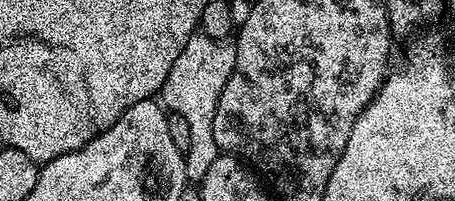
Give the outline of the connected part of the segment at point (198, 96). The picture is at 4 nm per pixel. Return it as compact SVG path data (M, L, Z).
M198 30L188 38L184 50L180 50L180 58L172 62L172 70L168 70L168 78L164 78L160 93L162 107L167 113L180 114L180 118L188 122L190 142L184 153L187 181L201 182L220 154L216 138L212 138L212 118L216 118L220 94L224 94L224 86L228 86L228 78L232 78L235 66L236 50L233 43L213 40L212 37L205 36L202 30Z

